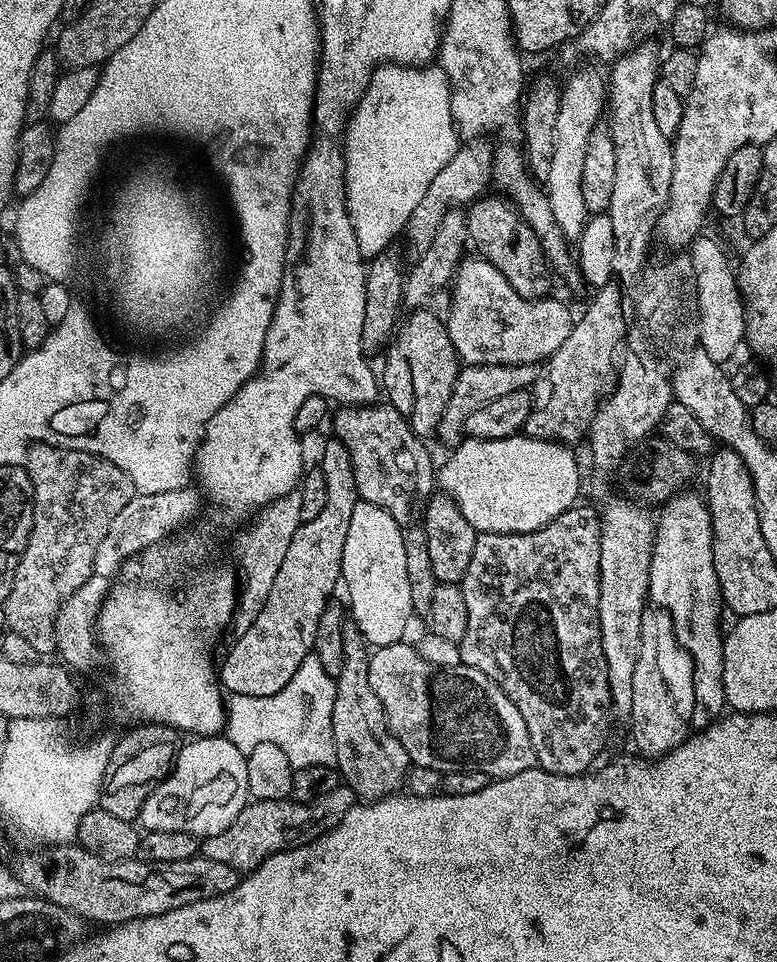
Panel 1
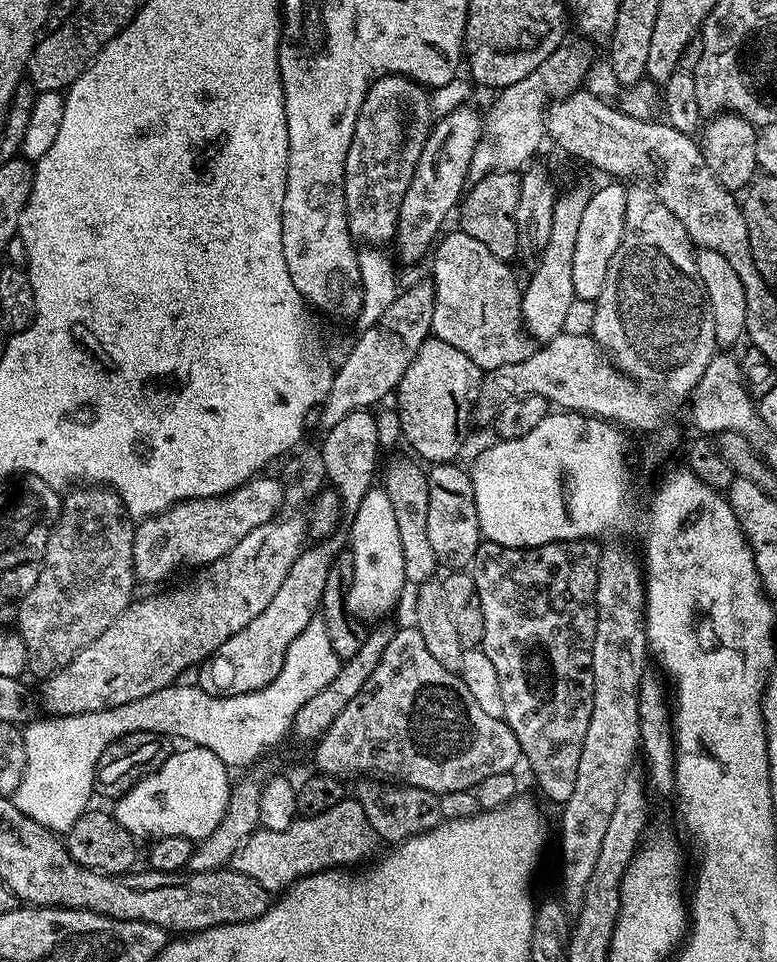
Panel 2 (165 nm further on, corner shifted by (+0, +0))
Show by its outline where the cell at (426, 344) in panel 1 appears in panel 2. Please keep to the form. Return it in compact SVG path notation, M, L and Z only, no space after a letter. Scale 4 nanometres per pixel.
M435 338L422 342L394 391L394 408L400 413L403 439L406 444L408 440L421 461L428 460L429 465L434 465L457 459L456 455L468 436L468 420L470 424L474 405L480 397L481 383L482 369L474 366L474 362L470 362L462 350L454 350L450 342Z

